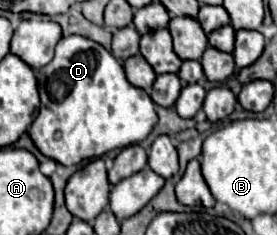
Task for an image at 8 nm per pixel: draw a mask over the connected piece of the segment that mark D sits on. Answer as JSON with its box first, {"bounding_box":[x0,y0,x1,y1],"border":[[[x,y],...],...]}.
{"bounding_box":[28,35,158,165],"border":[[[82,35],[62,37],[54,59],[38,69],[36,77],[42,105],[28,133],[42,155],[62,165],[76,165],[82,159],[140,143],[158,121],[154,101],[126,79],[122,63],[100,43]]]}

